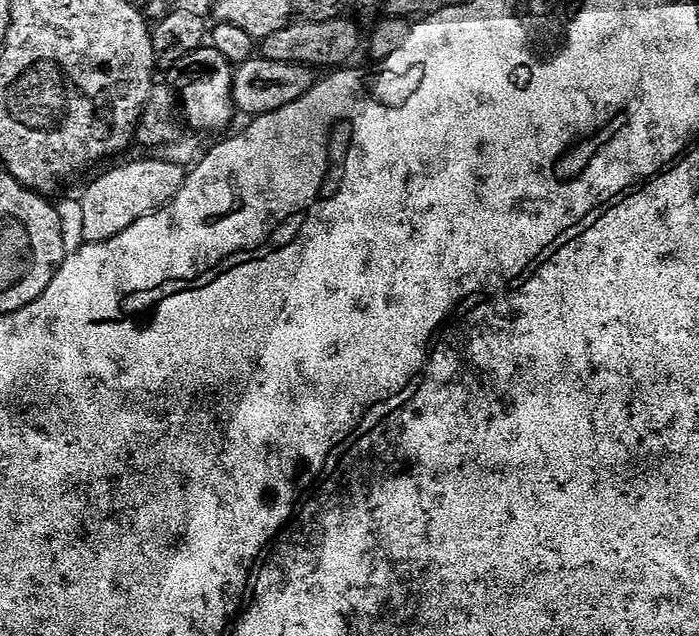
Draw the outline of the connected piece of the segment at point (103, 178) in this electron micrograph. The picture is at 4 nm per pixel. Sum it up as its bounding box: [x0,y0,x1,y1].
[79,158,185,244]

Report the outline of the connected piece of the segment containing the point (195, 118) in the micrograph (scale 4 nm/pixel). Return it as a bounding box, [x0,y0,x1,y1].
[178,46,234,133]

